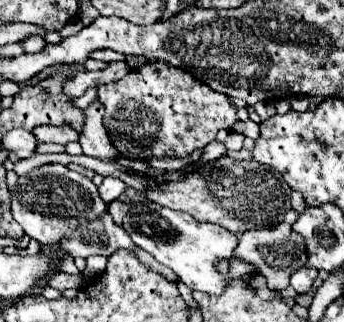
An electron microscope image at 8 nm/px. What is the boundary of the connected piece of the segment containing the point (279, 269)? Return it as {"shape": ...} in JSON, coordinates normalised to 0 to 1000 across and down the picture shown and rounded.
{"shape":[[[805,693],[776,711],[730,711],[712,717],[695,742],[695,761],[683,773],[689,798],[706,798],[712,811],[730,811],[747,823],[753,848],[770,854],[770,866],[799,885],[799,898],[828,898],[840,885],[840,860],[892,817],[892,773],[881,755],[881,736],[846,711],[840,693]]]}

